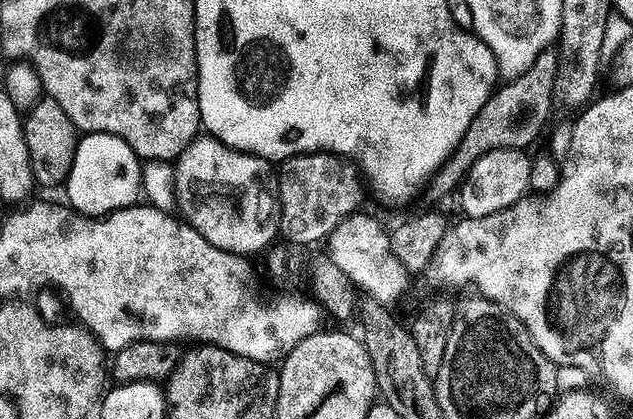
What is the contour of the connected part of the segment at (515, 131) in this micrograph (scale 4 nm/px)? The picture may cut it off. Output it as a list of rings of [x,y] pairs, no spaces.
[[[548,49],[542,52],[523,74],[503,81],[486,101],[484,108],[476,112],[472,124],[468,124],[468,132],[464,132],[452,156],[448,156],[448,160],[444,160],[442,167],[434,173],[424,194],[432,201],[438,202],[441,198],[448,197],[453,190],[455,193],[461,187],[472,164],[476,164],[476,160],[480,160],[480,156],[488,152],[530,148],[530,145],[541,136],[542,129],[544,134],[551,121],[550,109],[556,106],[554,81],[557,67],[558,55],[553,49]]]

